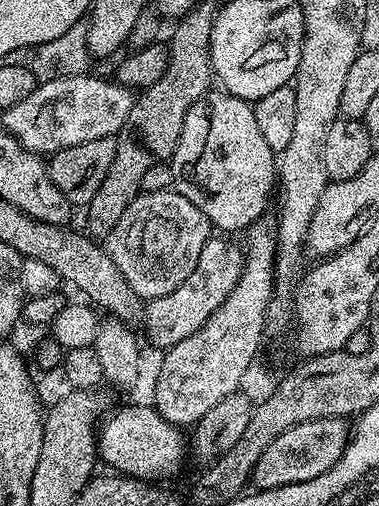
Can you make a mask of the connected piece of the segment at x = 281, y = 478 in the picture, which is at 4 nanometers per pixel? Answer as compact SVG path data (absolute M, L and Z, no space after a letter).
M341 417L312 419L294 425L276 439L272 439L272 443L264 447L260 459L256 459L252 474L253 488L275 489L292 483L308 483L324 475L324 471L332 468L340 459L340 455L344 455L351 432L351 426Z

